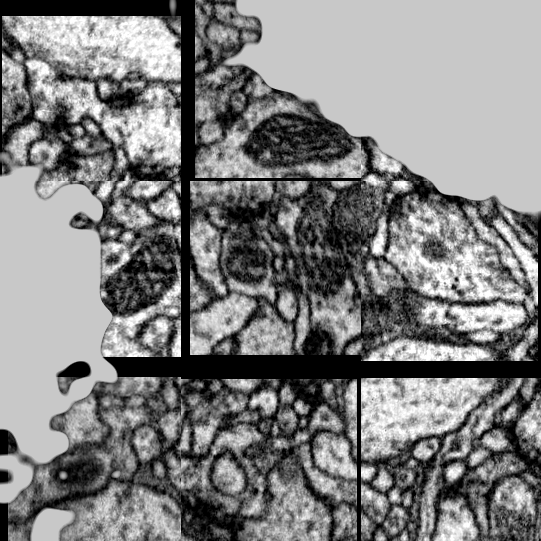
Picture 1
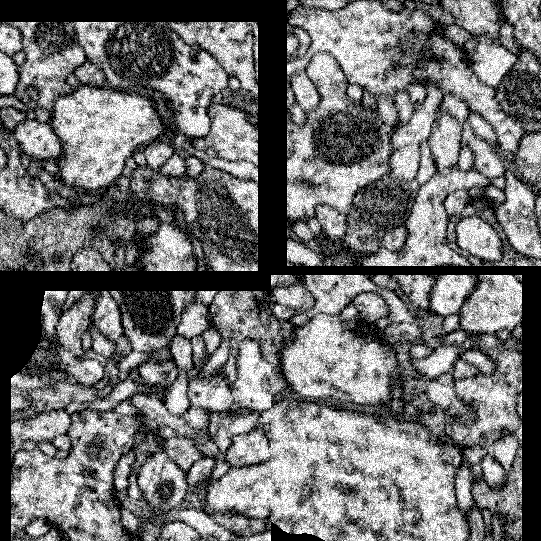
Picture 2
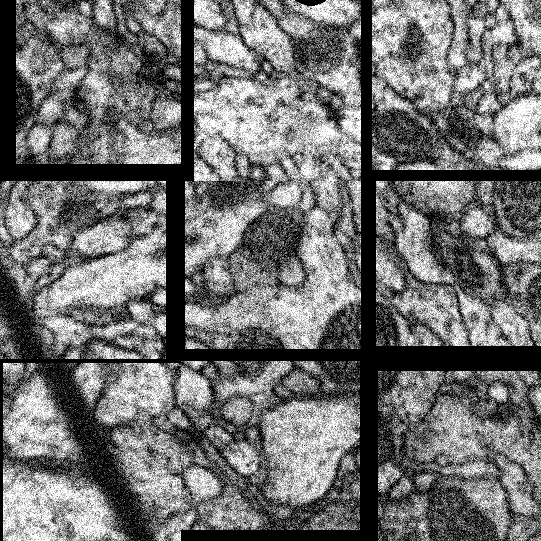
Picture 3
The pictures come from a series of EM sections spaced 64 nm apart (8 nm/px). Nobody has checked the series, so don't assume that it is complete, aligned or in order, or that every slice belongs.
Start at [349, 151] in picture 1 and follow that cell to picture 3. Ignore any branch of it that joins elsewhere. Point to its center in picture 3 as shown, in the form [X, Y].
[228, 200]

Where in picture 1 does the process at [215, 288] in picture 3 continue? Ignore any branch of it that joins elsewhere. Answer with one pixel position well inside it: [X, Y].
[289, 185]

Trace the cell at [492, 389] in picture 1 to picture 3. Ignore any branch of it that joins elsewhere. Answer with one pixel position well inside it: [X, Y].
[305, 442]

